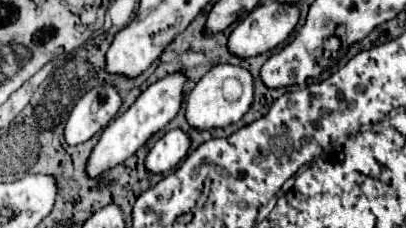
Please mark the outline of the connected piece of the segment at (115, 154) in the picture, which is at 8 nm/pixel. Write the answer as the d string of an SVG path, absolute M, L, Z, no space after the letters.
M174 71L168 73L166 77L158 79L156 83L148 85L140 97L130 105L128 111L124 111L122 115L118 115L100 135L98 145L92 149L92 155L88 159L88 175L96 177L102 171L108 171L112 167L116 167L118 163L122 163L124 159L128 159L130 155L134 155L154 133L158 133L164 125L168 125L176 113L182 107L182 99L184 99L184 85L186 85L186 75L184 71Z

